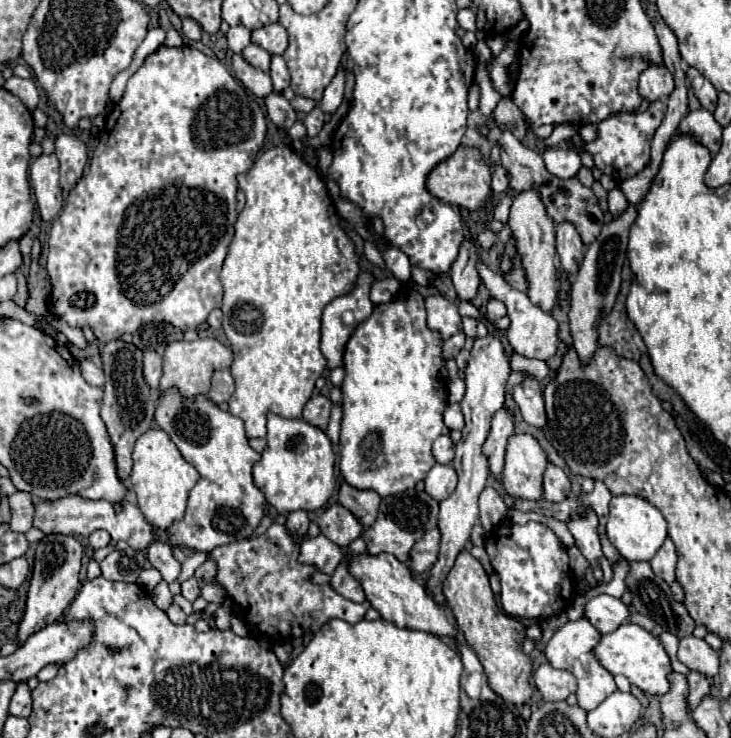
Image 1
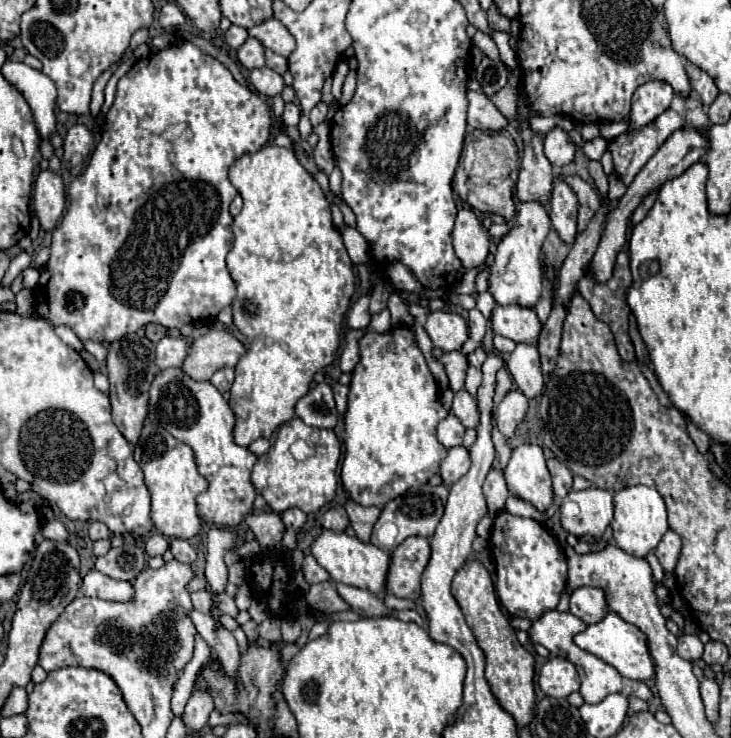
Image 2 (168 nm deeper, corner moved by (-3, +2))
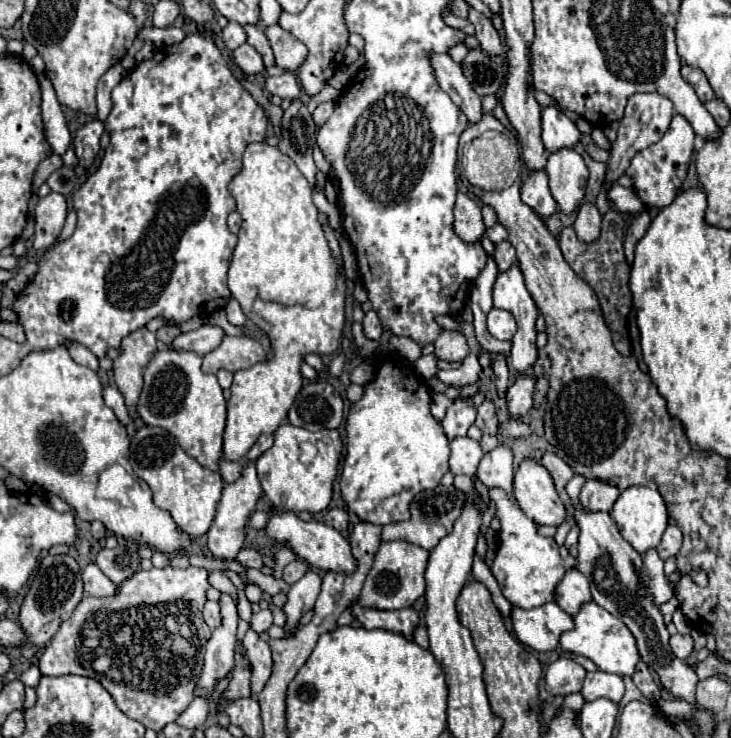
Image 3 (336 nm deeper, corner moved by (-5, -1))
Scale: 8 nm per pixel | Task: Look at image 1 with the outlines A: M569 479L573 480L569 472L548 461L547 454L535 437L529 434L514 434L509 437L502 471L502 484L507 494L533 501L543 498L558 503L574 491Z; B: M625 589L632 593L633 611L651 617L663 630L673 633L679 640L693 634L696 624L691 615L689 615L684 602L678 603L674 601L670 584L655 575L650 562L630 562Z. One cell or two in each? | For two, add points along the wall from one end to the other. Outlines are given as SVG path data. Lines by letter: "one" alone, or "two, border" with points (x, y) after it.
A: two, border (548, 461), (542, 476), (543, 497)
B: one

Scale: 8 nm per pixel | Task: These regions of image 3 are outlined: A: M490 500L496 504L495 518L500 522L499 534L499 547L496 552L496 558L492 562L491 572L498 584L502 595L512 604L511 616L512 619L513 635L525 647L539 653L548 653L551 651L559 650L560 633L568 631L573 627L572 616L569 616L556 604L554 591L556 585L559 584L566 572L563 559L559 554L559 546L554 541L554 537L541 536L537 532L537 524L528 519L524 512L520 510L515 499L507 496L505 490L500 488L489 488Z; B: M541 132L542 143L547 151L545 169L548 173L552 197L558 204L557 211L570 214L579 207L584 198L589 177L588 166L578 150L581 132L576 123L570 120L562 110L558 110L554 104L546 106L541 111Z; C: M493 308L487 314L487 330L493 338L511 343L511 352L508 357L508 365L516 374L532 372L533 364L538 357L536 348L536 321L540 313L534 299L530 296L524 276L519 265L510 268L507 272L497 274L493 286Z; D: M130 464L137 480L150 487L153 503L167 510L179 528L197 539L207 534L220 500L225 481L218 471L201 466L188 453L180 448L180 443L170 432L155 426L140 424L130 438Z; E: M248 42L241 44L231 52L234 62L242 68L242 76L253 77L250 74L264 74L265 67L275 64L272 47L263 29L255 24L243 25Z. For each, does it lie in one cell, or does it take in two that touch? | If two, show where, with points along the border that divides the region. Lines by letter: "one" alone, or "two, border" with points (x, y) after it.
A: two, border (554, 600), (529, 608), (517, 605), (512, 606)
B: two, border (577, 148), (560, 147), (547, 153)
C: two, border (493, 307), (504, 309), (515, 322), (516, 329), (510, 342)
D: one
E: two, border (248, 41), (262, 58), (265, 66)

